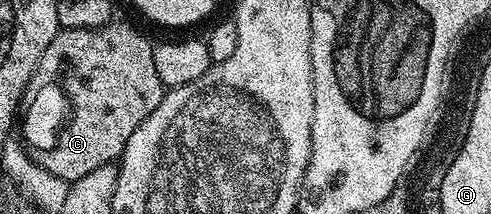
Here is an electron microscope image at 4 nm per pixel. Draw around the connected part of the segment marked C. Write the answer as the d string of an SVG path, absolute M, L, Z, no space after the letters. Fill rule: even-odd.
M119 22L106 24L101 29L66 28L57 32L54 42L50 42L46 54L42 54L36 73L32 75L32 81L28 83L26 103L22 108L22 120L24 116L24 136L22 135L22 140L31 149L34 162L38 162L38 166L50 170L50 174L58 174L58 178L71 182L78 178L86 178L86 174L98 170L98 166L119 161L126 142L130 142L130 134L134 134L134 130L138 130L138 126L142 126L142 122L156 109L158 102L162 102L166 91L162 78L158 78L158 69L154 67L153 47L153 41L148 41L138 29L131 28L128 24L119 24Z

